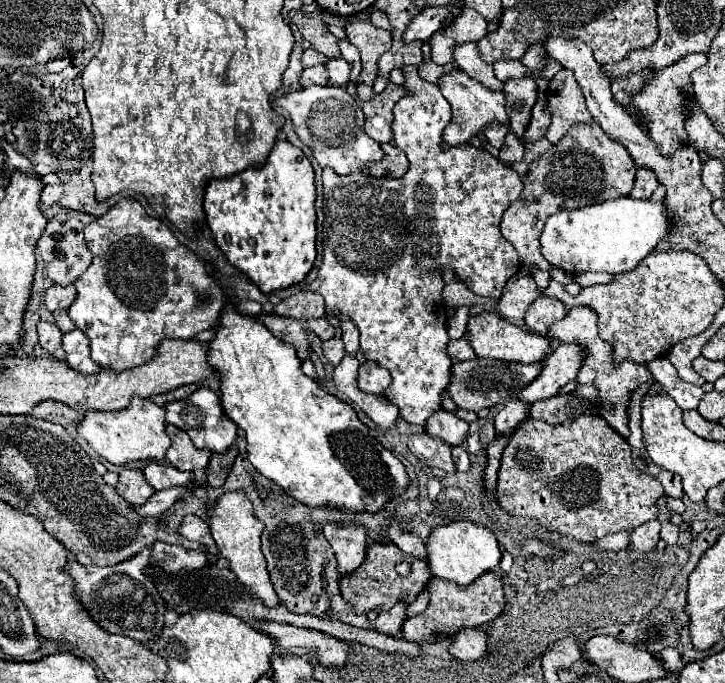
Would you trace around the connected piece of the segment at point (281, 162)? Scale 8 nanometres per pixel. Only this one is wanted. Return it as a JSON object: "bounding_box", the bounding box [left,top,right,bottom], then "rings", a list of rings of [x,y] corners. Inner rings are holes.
{"bounding_box":[203,139,315,293],"rings":[[[277,139],[271,153],[269,153],[269,157],[267,157],[267,161],[261,167],[247,167],[245,171],[241,171],[237,175],[231,175],[231,177],[225,177],[225,179],[211,179],[207,183],[207,189],[205,189],[205,195],[203,195],[203,211],[205,211],[207,225],[209,225],[209,229],[215,237],[215,243],[225,253],[227,261],[233,267],[237,267],[241,273],[245,273],[263,293],[271,293],[275,289],[285,289],[293,283],[301,283],[305,279],[305,275],[311,271],[313,261],[315,261],[315,181],[313,181],[313,167],[311,167],[309,159],[303,155],[303,151],[295,145],[291,145],[289,141]]]}

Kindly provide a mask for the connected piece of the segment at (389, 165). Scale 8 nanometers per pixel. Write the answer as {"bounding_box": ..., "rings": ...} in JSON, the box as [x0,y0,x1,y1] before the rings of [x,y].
{"bounding_box":[366,143,409,179],"rings":[[[391,143],[381,145],[381,149],[383,149],[385,157],[381,161],[367,163],[366,168],[369,175],[373,175],[373,177],[391,177],[391,179],[403,177],[407,173],[407,165],[409,165],[405,153],[401,149],[397,149],[395,145],[391,145]]]}

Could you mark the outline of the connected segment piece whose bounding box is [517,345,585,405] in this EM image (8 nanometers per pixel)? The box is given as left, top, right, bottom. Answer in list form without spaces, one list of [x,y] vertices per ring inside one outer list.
[[[577,345],[555,347],[555,351],[543,361],[541,375],[531,385],[527,385],[527,389],[521,389],[517,397],[525,405],[533,405],[535,401],[557,395],[561,387],[565,387],[569,381],[577,377],[583,357],[585,357],[583,347],[577,347]]]

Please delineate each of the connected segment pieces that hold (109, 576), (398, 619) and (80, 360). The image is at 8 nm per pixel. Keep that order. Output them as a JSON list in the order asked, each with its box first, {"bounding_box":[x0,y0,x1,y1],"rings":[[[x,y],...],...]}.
[{"bounding_box":[67,547,165,643],"rings":[[[151,547],[141,551],[139,555],[113,565],[113,567],[97,567],[97,565],[81,565],[77,561],[67,565],[69,575],[75,579],[77,595],[83,607],[91,613],[91,617],[109,633],[131,637],[139,643],[153,641],[163,631],[165,617],[165,601],[157,593],[153,581],[143,575],[143,567],[149,559]]]},{"bounding_box":[367,601,407,635],"rings":[[[403,601],[393,605],[389,611],[385,613],[379,613],[379,611],[373,611],[373,613],[367,613],[371,625],[379,631],[379,633],[385,633],[385,635],[401,635],[401,625],[403,621],[407,619],[407,607]]]},{"bounding_box":[63,329,101,375],"rings":[[[73,329],[63,335],[63,349],[67,353],[67,363],[79,373],[91,375],[101,371],[101,367],[89,357],[89,339],[79,329]]]}]

